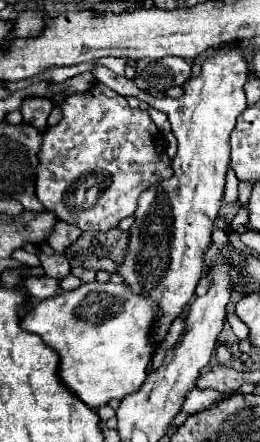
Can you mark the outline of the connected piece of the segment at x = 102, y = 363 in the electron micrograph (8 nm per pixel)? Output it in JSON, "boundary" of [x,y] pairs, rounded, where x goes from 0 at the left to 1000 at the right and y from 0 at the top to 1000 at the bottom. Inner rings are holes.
{"boundary":[[[323,640],[285,658],[246,658],[215,672],[169,676],[123,695],[85,722],[85,744],[146,753],[162,771],[215,790],[231,803],[231,857],[277,880],[338,921],[377,925],[423,903],[469,903],[546,876],[562,857],[562,835],[592,799],[592,776],[577,776],[577,753],[615,717],[615,695],[554,667],[523,667],[485,640]]]}

